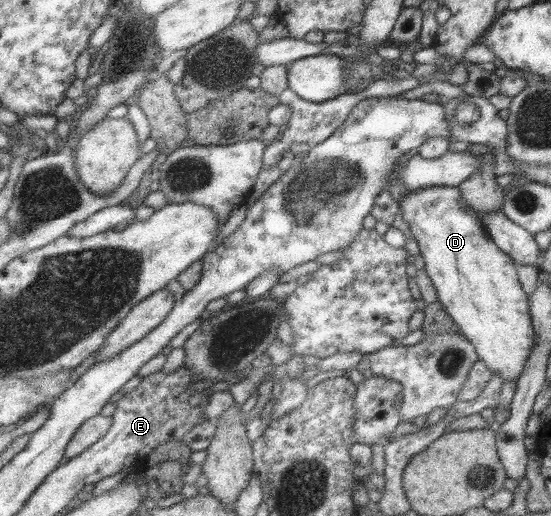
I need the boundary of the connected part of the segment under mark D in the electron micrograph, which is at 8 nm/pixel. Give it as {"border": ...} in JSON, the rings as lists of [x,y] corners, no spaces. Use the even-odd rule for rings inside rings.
{"border":[[[427,186],[406,191],[398,207],[420,250],[425,272],[435,287],[438,302],[443,305],[460,333],[473,345],[478,359],[489,371],[499,374],[503,382],[516,381],[535,346],[535,333],[529,318],[528,297],[519,284],[516,265],[511,257],[495,246],[478,214],[461,198],[457,186]]]}

